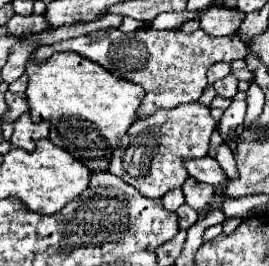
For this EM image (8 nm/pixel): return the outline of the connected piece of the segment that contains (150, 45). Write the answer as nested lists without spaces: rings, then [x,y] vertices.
[[[145,26],[145,28],[129,32],[129,34],[125,34],[121,30],[111,30],[109,34],[105,34],[101,38],[79,36],[79,38],[59,42],[59,44],[39,46],[31,54],[31,60],[43,62],[51,54],[65,52],[65,50],[77,52],[77,54],[101,64],[105,70],[109,70],[117,78],[141,84],[145,90],[143,102],[151,104],[151,106],[137,108],[135,116],[137,116],[137,120],[141,120],[143,116],[155,114],[155,110],[159,110],[159,108],[169,110],[169,108],[177,108],[181,104],[197,102],[207,86],[207,70],[215,62],[231,62],[237,58],[245,58],[247,44],[237,34],[213,38],[213,36],[205,34],[201,28],[191,34],[185,34],[183,30],[155,30],[155,28]]]

